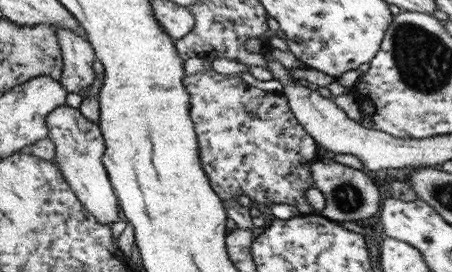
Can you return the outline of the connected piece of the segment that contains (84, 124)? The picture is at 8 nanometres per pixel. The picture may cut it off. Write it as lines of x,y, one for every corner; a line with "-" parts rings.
65,104
46,114
46,136
54,144
54,164
60,170
65,182
82,207
103,226
117,222
117,198
108,182
101,157
104,153
104,140
95,122
81,116
77,108

